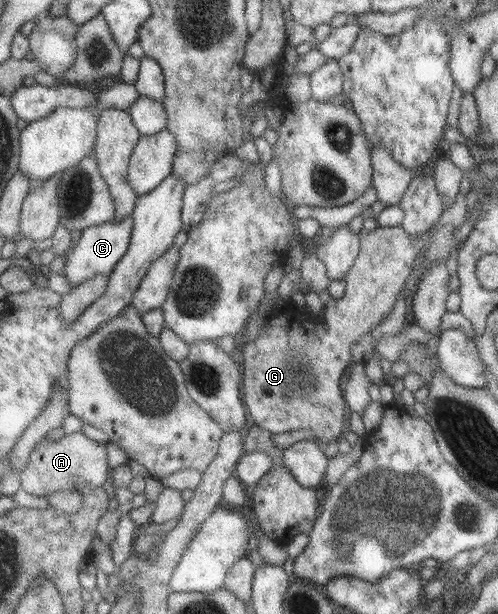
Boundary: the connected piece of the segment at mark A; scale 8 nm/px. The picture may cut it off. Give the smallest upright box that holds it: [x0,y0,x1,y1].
[22,430,111,497]

